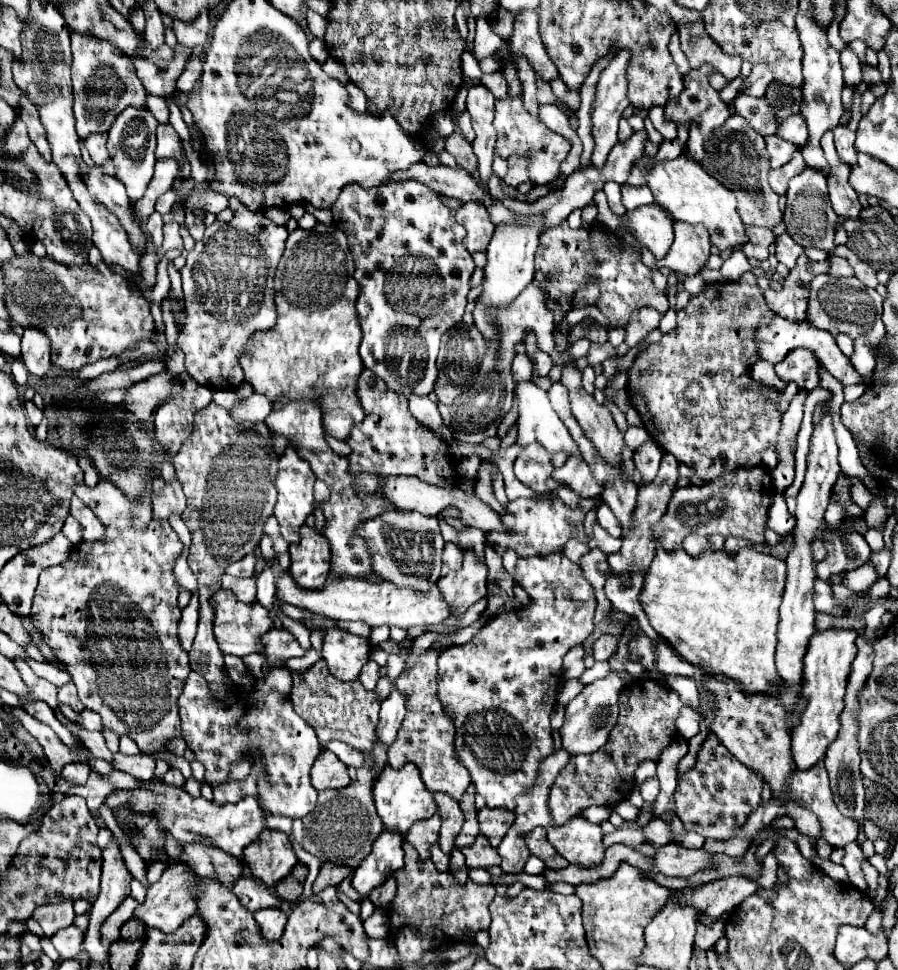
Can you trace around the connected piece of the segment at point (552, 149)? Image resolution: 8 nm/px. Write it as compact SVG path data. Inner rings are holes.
M520 97L498 99L492 123L494 123L494 129L498 133L498 139L496 139L496 145L494 145L496 155L510 157L514 153L524 155L526 151L532 151L532 161L534 163L528 169L530 169L530 179L536 181L538 185L542 185L544 181L550 181L552 177L556 177L556 173L560 173L560 161L566 157L570 143L564 137L560 137L558 133L550 131L544 123L534 121L530 117L530 113L524 109Z

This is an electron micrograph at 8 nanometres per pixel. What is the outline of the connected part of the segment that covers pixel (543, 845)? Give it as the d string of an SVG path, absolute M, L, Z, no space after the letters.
M536 827L530 833L526 833L526 841L528 841L530 853L540 857L548 869L564 869L568 865L568 861L564 857L560 857L556 853L556 849L548 843L544 827Z

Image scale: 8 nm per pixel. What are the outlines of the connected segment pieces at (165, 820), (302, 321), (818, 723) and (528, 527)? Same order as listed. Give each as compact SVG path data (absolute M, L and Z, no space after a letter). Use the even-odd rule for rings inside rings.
M156 783L152 789L134 789L134 791L118 791L114 795L106 797L108 807L120 807L130 805L134 811L158 811L160 823L164 829L168 829L178 843L196 841L200 837L206 837L210 843L220 847L222 851L234 855L236 859L242 859L242 851L246 845L260 841L260 835L268 829L266 827L266 815L260 809L258 801L250 795L240 799L238 803L228 805L216 805L212 801L206 801L204 797L190 797L186 791L178 787L168 787L164 783ZM148 801L148 803L144 803Z
M348 281L344 295L336 301L328 301L320 309L300 309L302 305L292 305L282 293L276 293L276 325L252 335L244 357L240 357L246 381L270 401L276 401L280 395L288 399L312 399L320 395L324 425L336 439L346 439L352 425L364 419L364 409L358 399L358 377L364 369L358 355L362 341L356 313L358 295L358 281Z
M816 631L810 637L808 651L804 657L804 687L802 699L806 707L798 713L798 725L792 727L792 757L800 771L814 767L826 757L826 747L838 737L840 721L838 715L844 709L844 689L850 673L850 663L856 653L856 631Z
M514 499L514 501L508 501L508 505L504 507L504 513L500 515L504 531L486 531L484 537L498 555L504 555L504 551L508 549L516 551L518 557L562 553L562 545L570 537L584 535L582 519L590 507L594 509L594 503L596 503L594 499L588 499L588 501L584 499L580 509L570 509L560 499L556 499L554 503L536 501L536 499ZM574 525L578 527L578 531L574 531Z

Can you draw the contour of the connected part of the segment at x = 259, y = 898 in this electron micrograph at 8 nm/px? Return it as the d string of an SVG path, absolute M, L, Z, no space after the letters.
M242 875L240 879L236 879L231 891L236 893L238 901L252 913L264 907L278 907L282 901L274 893L270 893L268 887L260 885L260 881L248 875Z

